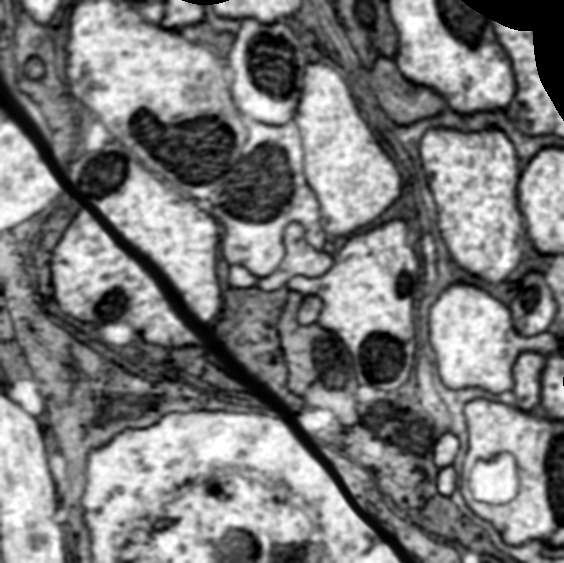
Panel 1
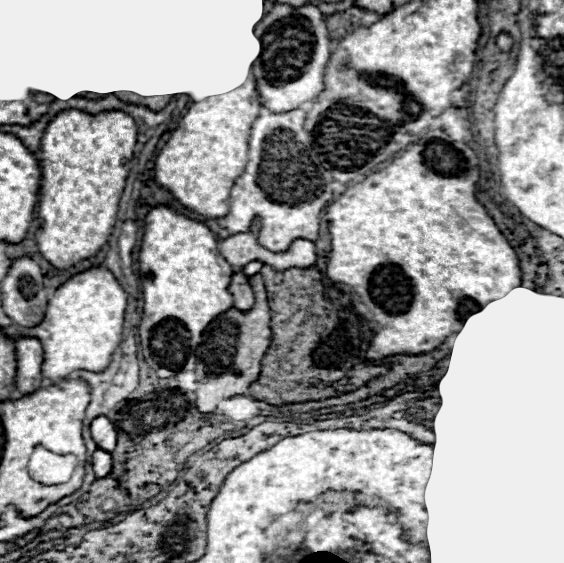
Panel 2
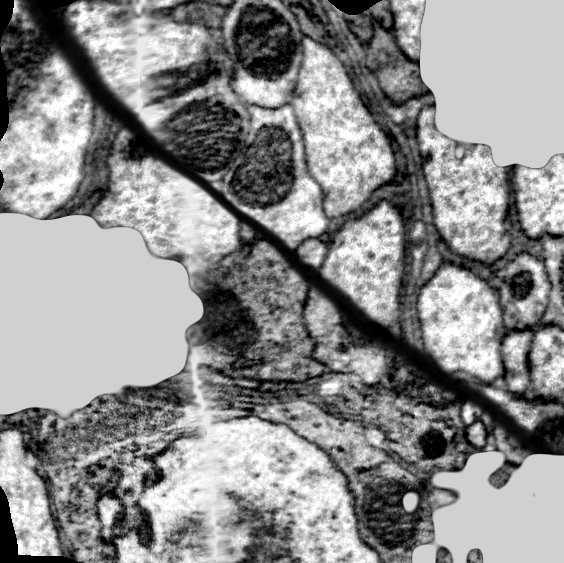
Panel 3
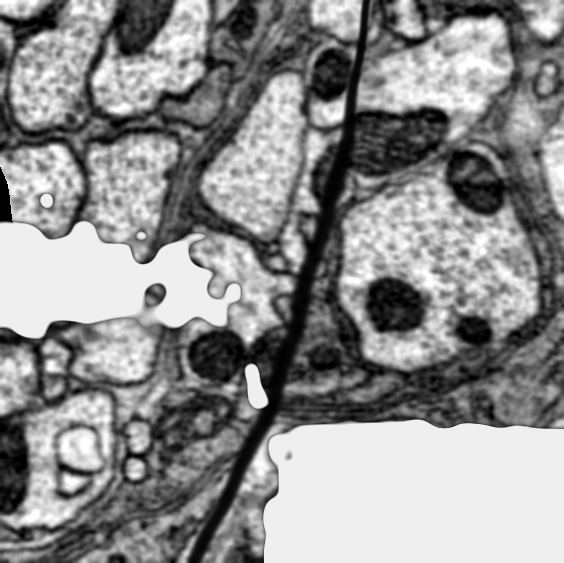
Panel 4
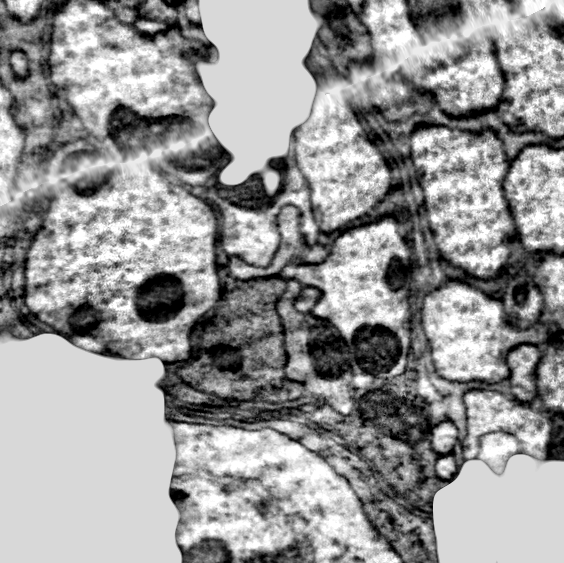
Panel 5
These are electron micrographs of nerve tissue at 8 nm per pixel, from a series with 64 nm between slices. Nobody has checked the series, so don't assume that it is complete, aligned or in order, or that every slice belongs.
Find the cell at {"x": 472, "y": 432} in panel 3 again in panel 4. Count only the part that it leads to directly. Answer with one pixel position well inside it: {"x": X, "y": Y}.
{"x": 135, "y": 468}

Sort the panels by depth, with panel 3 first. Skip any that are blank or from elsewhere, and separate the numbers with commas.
3, 2, 1, 5, 4

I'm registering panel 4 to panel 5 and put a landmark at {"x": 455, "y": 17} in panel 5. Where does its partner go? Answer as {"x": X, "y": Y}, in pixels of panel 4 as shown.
{"x": 127, "y": 3}

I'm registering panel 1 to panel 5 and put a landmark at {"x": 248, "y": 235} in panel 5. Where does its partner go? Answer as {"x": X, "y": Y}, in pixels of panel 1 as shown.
{"x": 251, "y": 252}

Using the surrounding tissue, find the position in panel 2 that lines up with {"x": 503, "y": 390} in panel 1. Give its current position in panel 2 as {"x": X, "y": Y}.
{"x": 48, "y": 380}

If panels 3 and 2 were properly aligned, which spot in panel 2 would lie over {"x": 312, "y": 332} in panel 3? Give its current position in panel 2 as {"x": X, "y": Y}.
{"x": 265, "y": 356}

